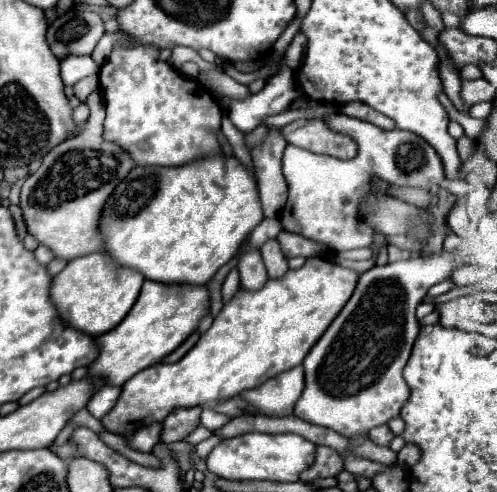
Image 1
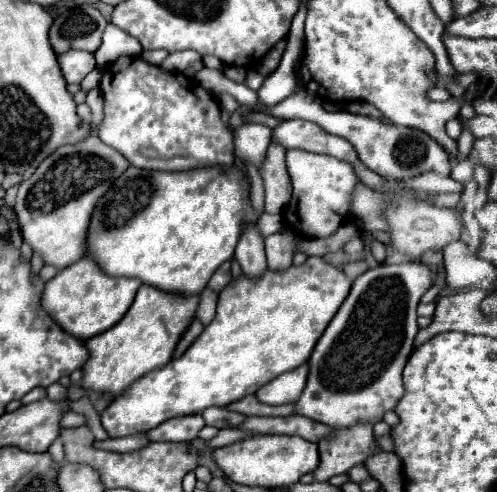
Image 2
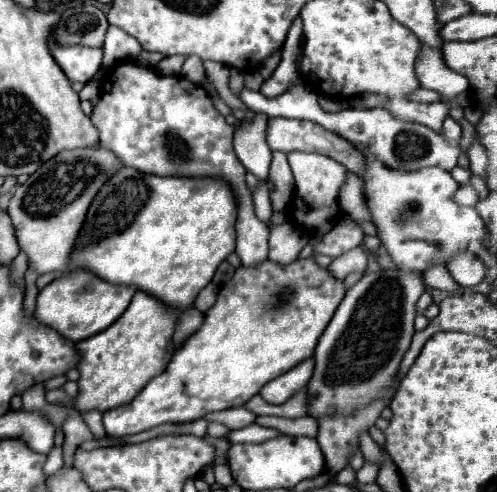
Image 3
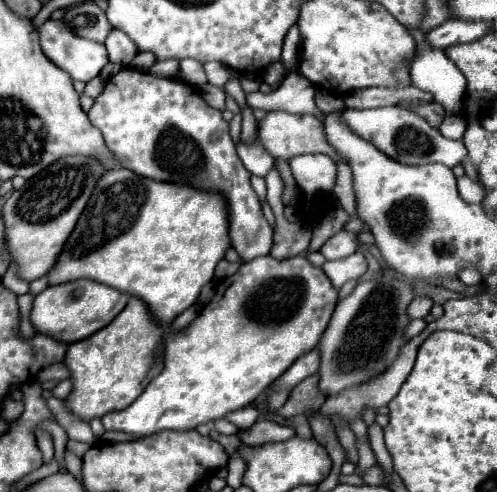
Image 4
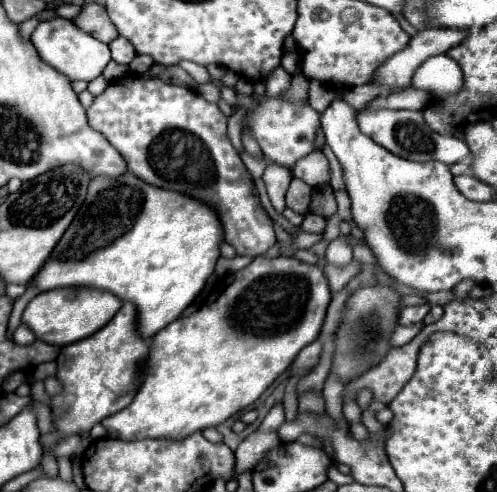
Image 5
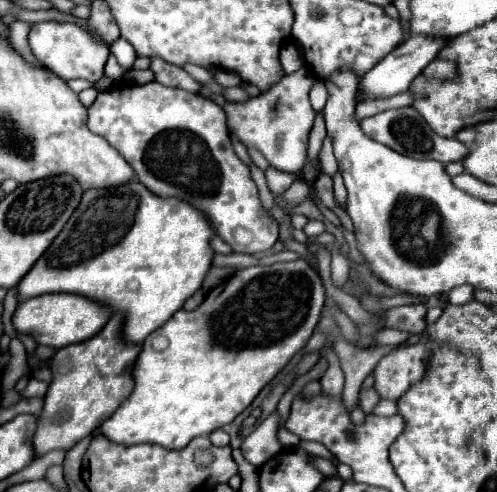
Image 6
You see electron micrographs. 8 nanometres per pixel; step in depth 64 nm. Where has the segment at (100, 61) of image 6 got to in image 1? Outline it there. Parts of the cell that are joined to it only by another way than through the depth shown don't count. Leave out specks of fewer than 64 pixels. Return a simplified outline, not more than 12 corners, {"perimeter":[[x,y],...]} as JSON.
{"perimeter":[[90,56],[60,62],[66,86],[96,74],[100,66]]}

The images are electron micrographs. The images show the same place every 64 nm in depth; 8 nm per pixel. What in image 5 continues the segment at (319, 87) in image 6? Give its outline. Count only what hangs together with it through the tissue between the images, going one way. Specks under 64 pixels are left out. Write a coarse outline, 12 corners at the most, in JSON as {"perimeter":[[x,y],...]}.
{"perimeter":[[310,82],[310,106],[324,112],[334,96],[322,84]]}

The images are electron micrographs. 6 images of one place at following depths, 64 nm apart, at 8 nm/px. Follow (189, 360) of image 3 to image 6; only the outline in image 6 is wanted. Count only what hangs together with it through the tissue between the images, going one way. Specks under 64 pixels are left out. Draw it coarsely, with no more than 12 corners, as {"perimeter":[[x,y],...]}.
{"perimeter":[[256,264],[144,340],[102,434],[178,450],[304,348],[326,292]]}

